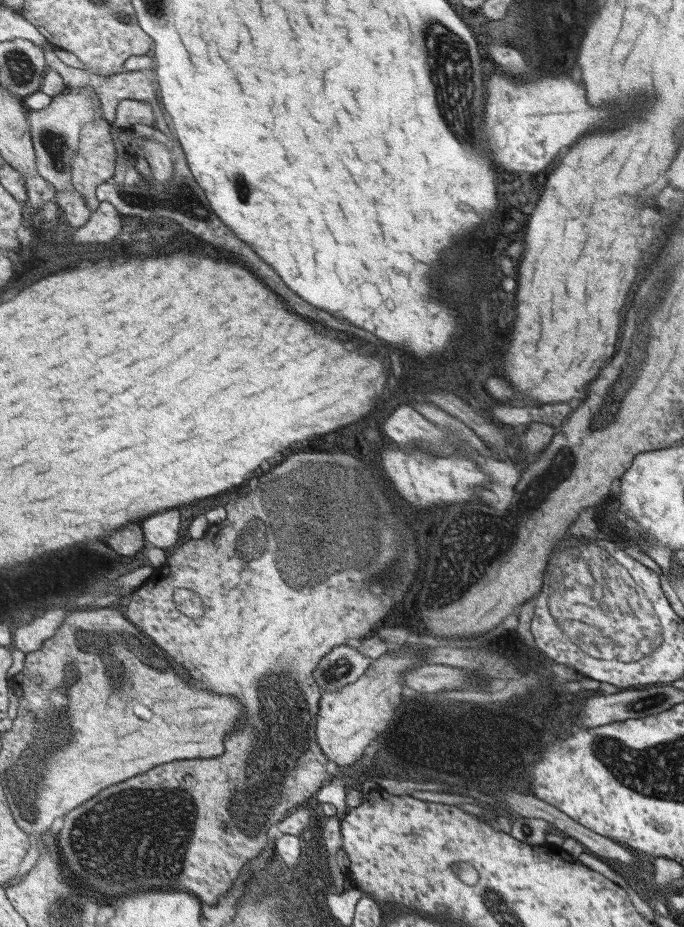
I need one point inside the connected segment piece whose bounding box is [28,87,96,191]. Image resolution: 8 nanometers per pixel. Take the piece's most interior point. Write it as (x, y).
(56, 130)

